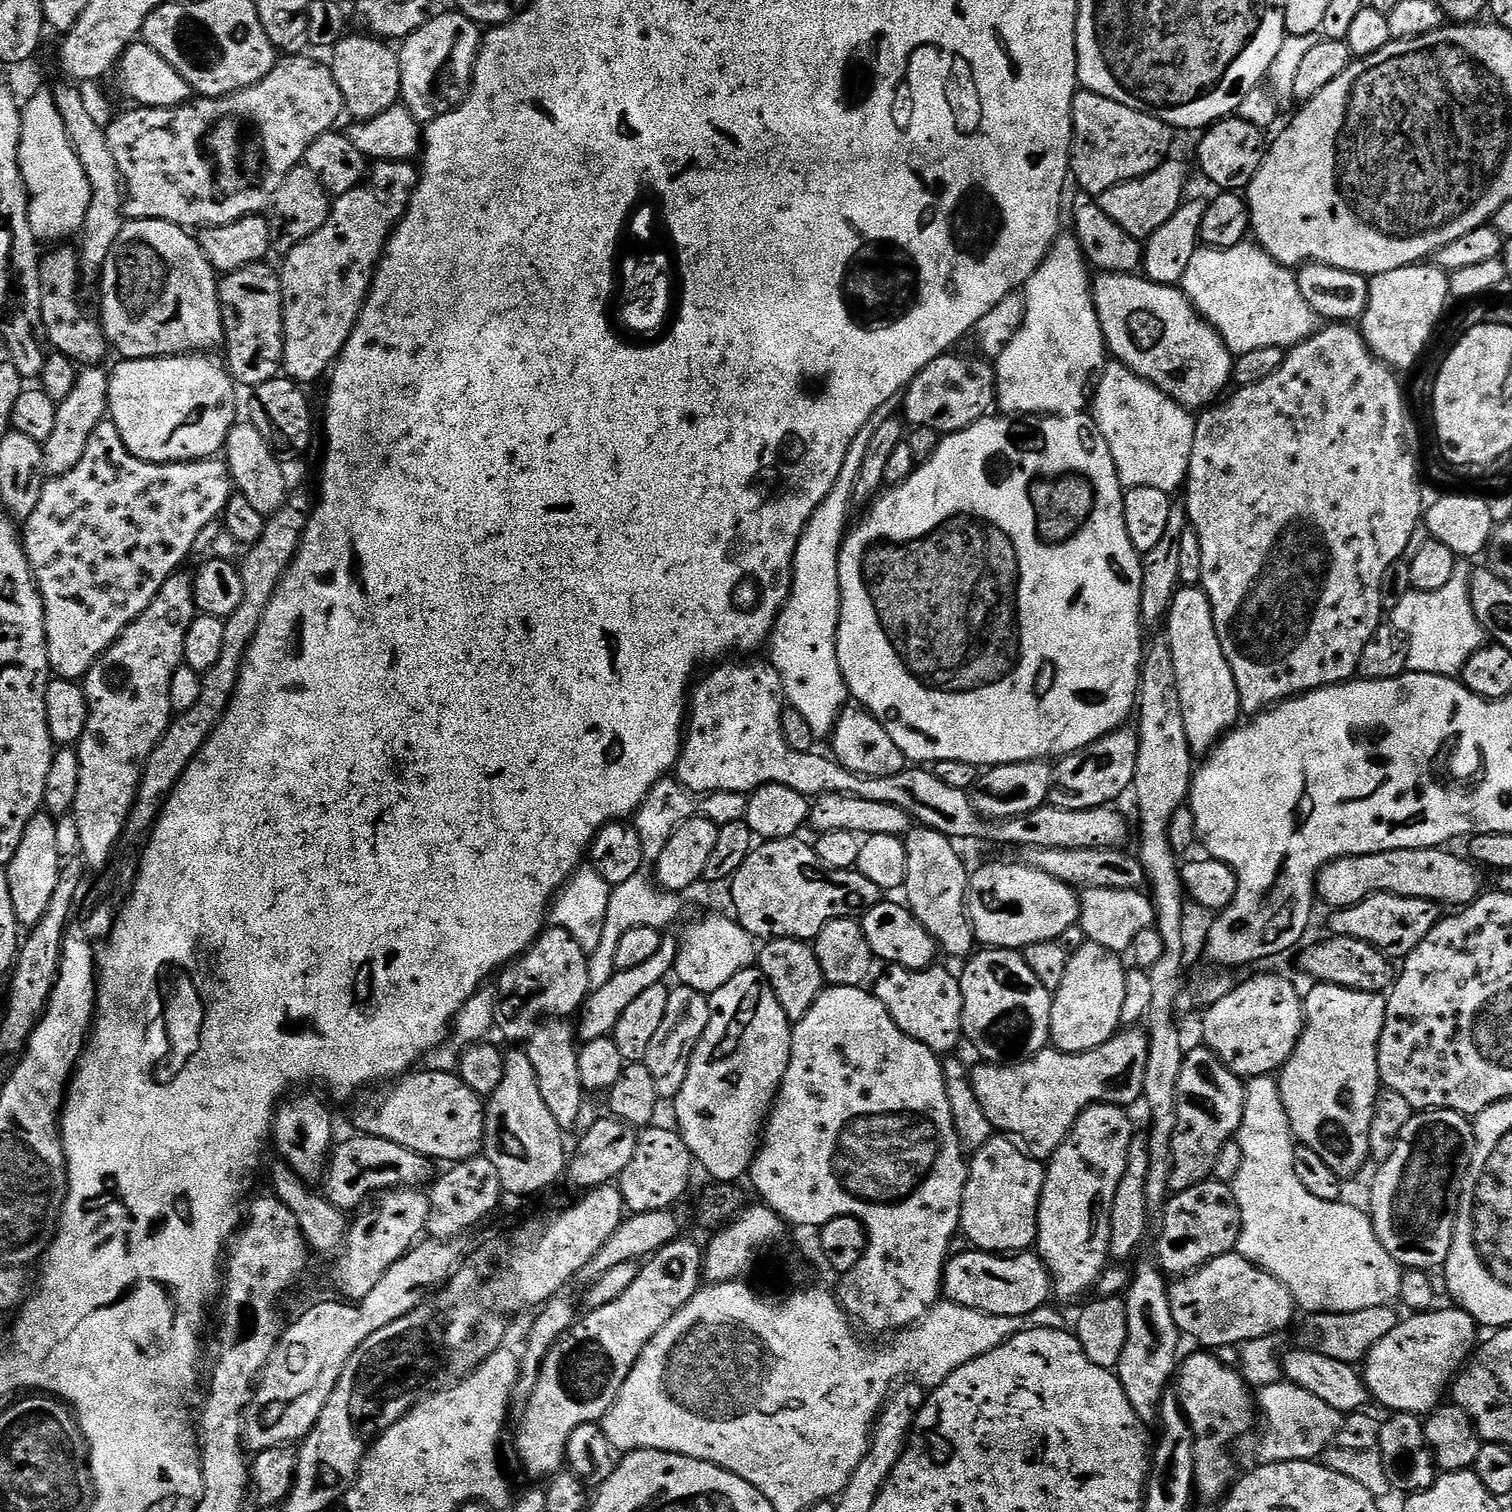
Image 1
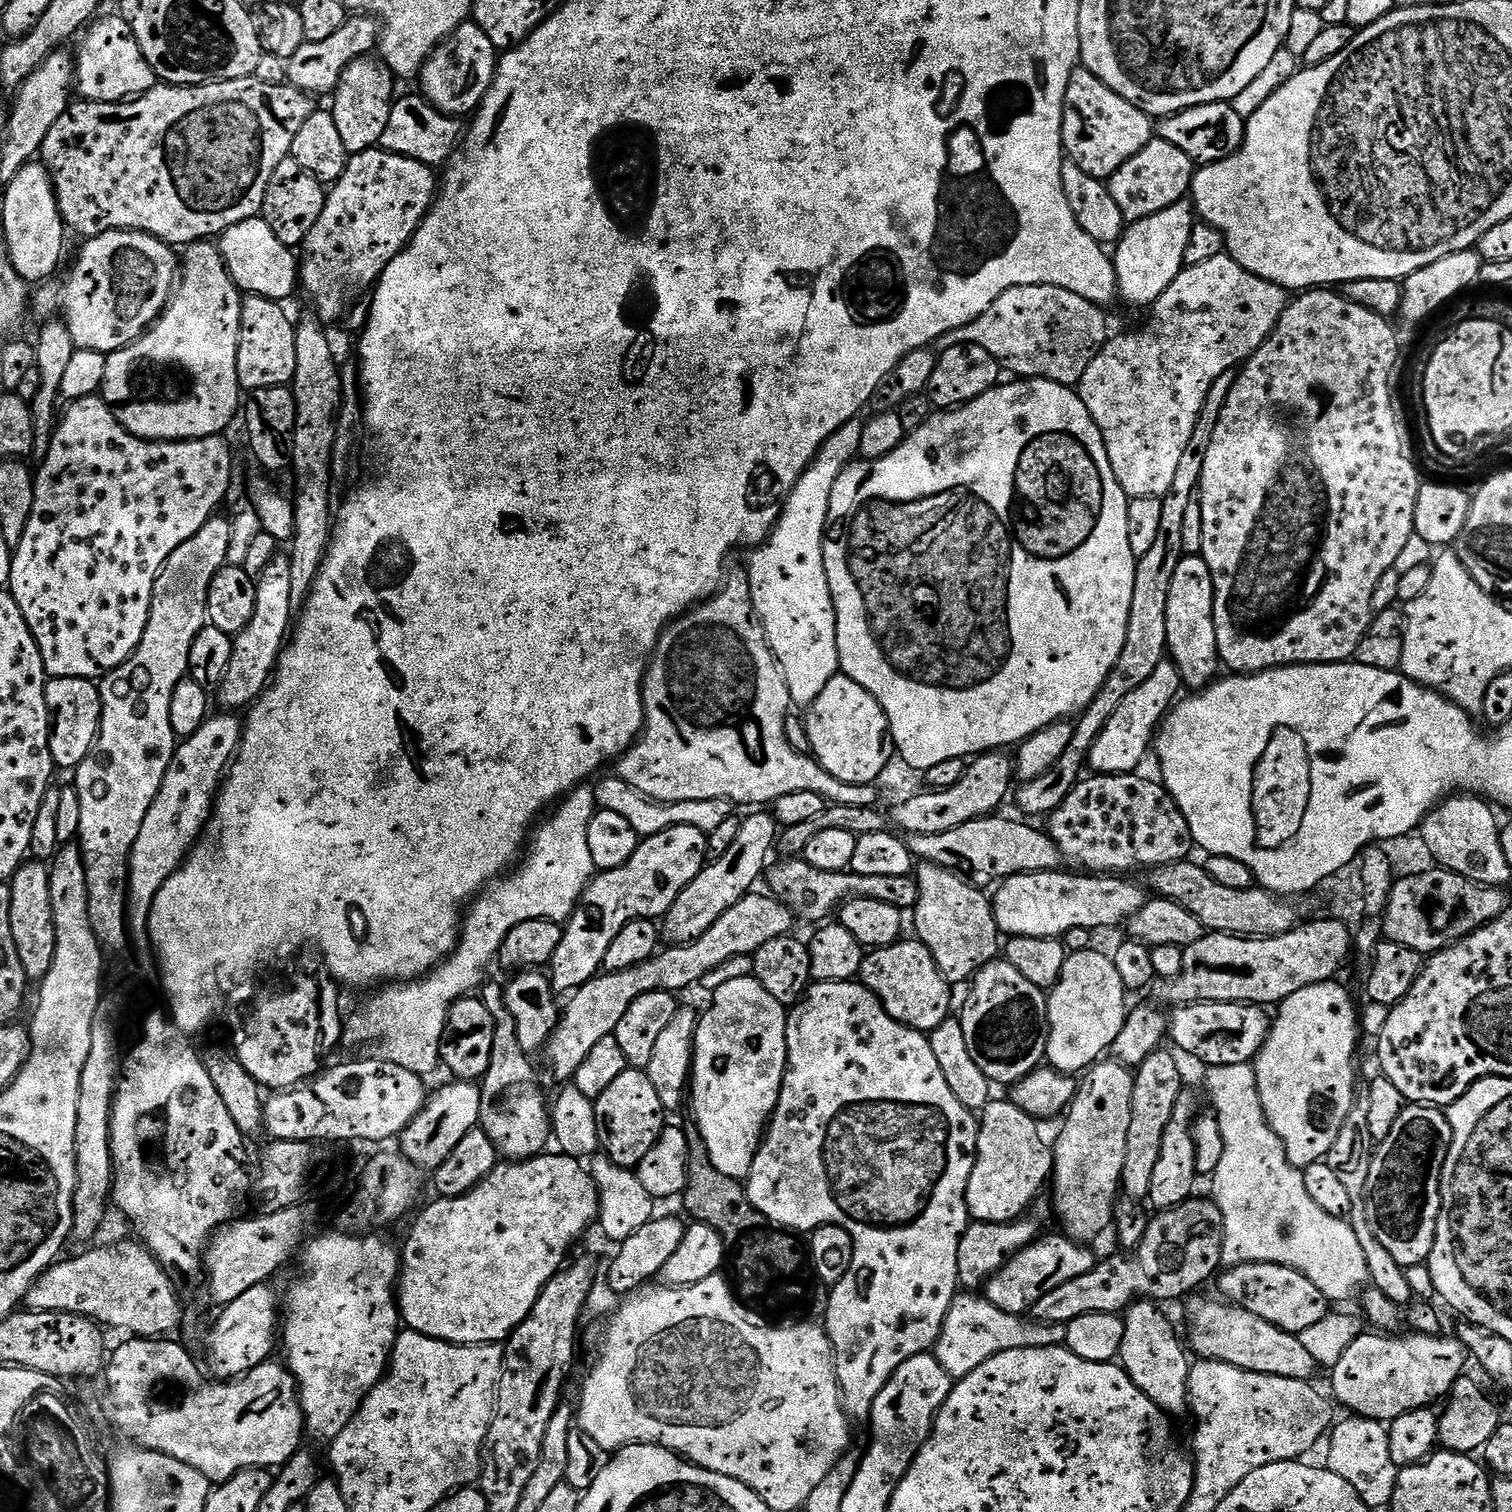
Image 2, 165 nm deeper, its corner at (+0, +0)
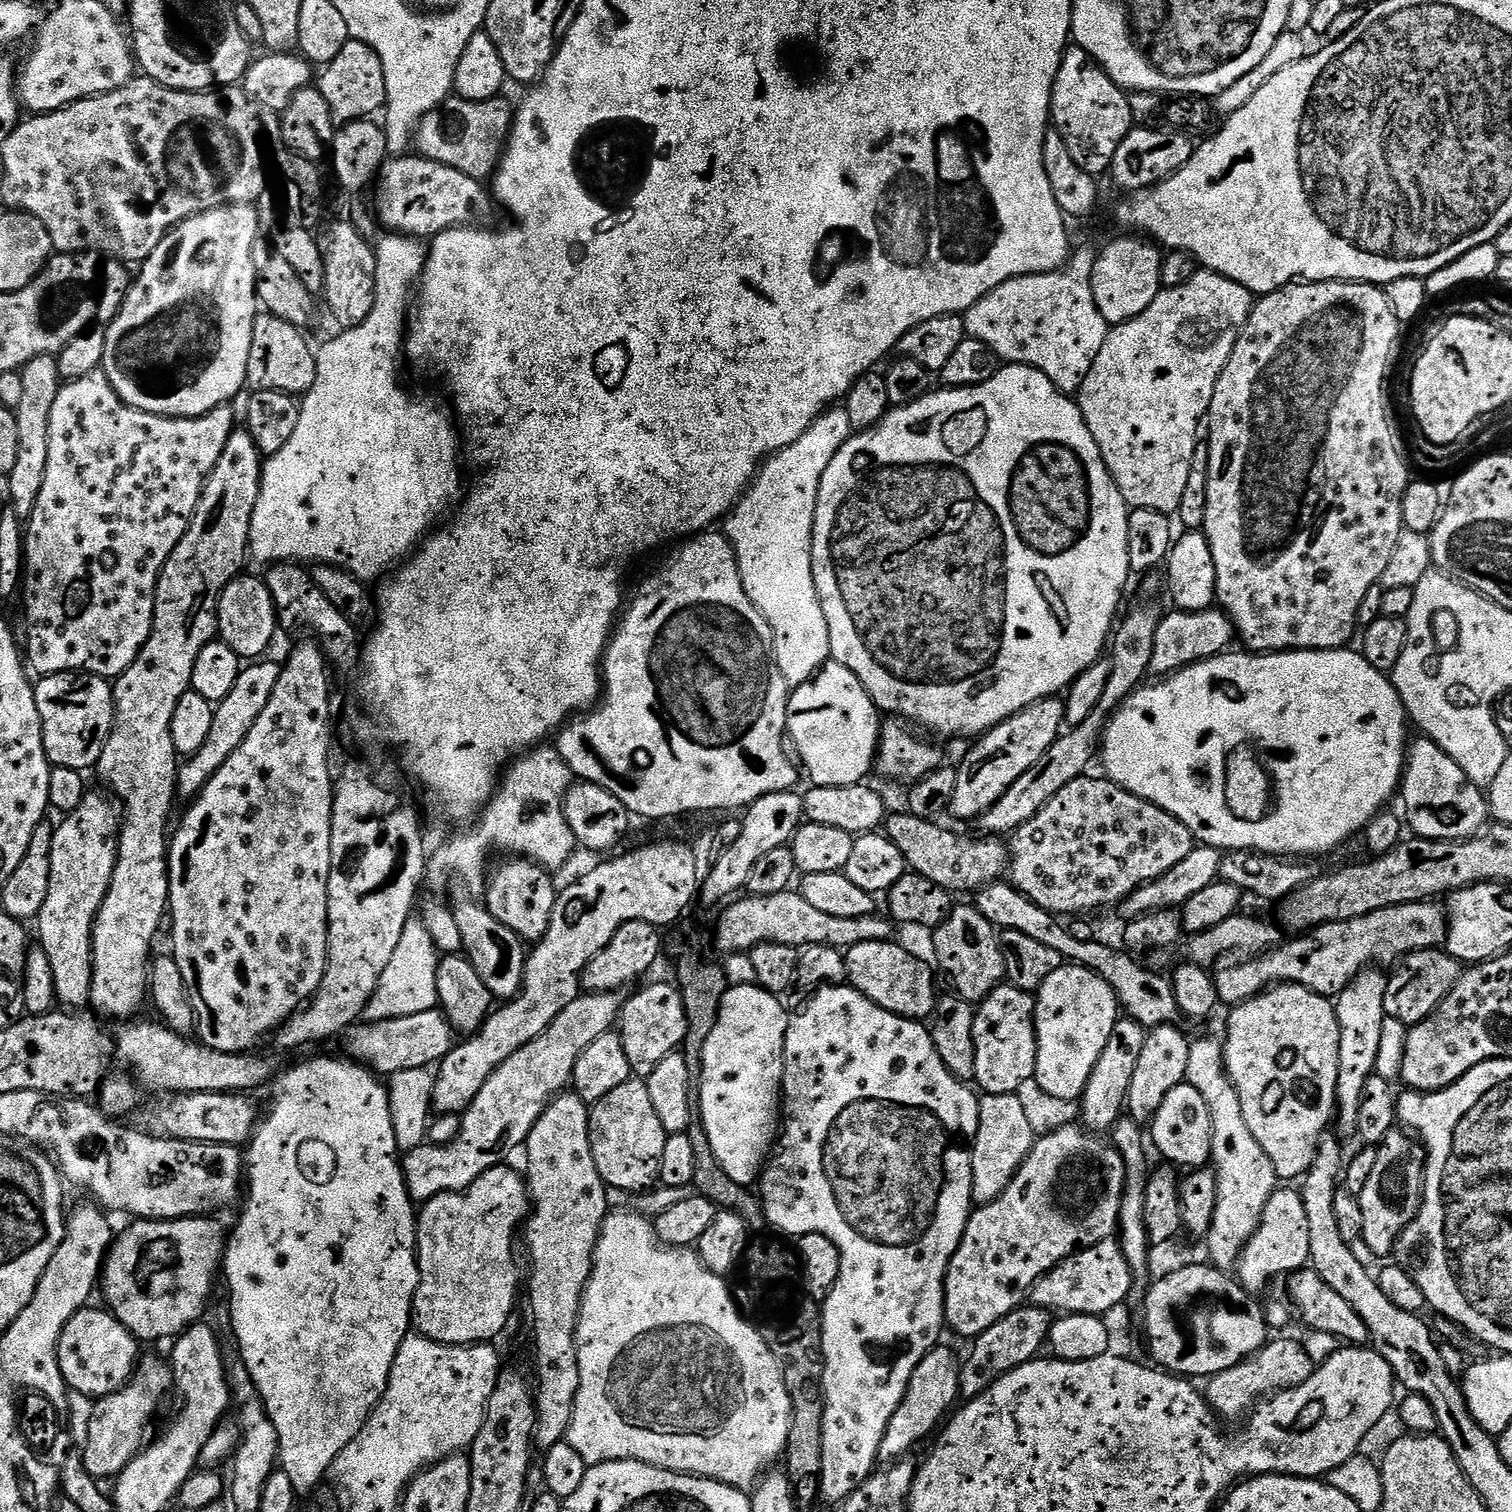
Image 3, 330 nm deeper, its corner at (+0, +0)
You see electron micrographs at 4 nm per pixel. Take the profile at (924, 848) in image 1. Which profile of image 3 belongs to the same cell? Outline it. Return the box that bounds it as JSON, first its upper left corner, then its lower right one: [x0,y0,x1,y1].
[931,906,1005,1002]

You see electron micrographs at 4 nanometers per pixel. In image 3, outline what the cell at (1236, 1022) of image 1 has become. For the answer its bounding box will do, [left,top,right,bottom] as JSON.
[974,882,1182,1030]

